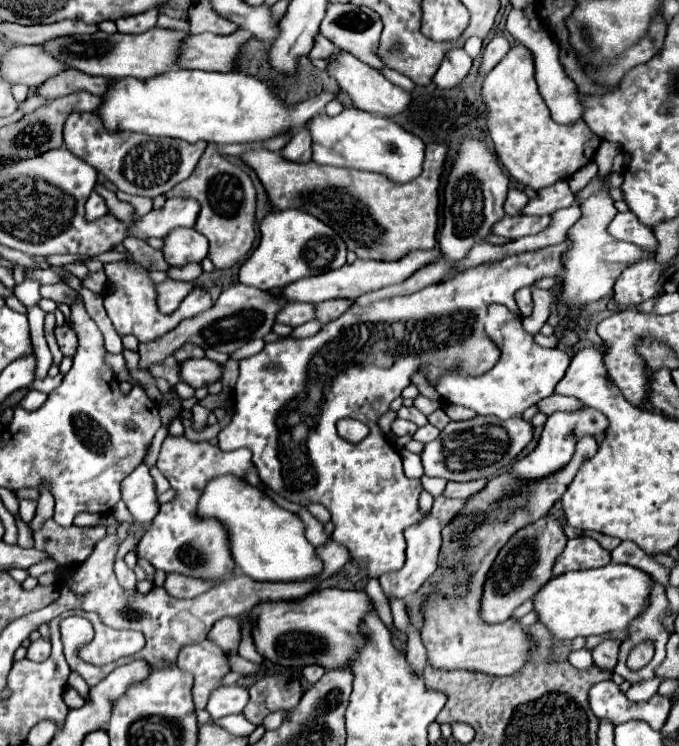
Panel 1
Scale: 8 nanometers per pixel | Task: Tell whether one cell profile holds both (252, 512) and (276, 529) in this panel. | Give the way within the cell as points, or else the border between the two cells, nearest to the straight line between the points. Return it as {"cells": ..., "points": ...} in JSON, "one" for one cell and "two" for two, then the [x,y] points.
{"cells":"one","points":[[258,530]]}

